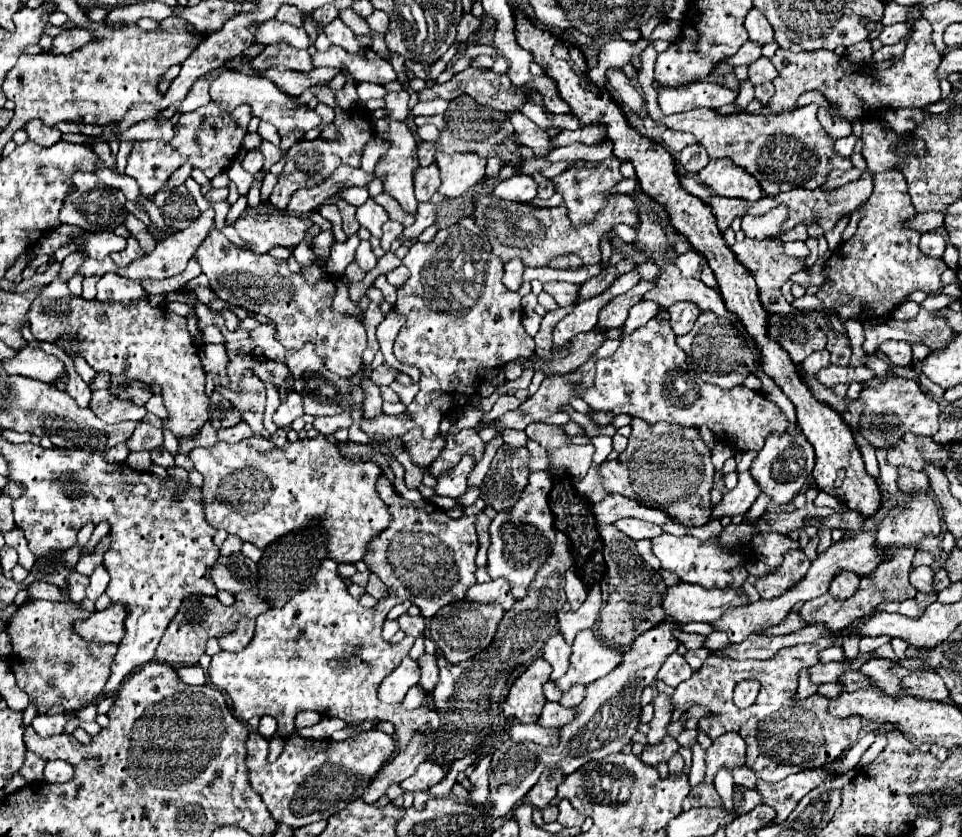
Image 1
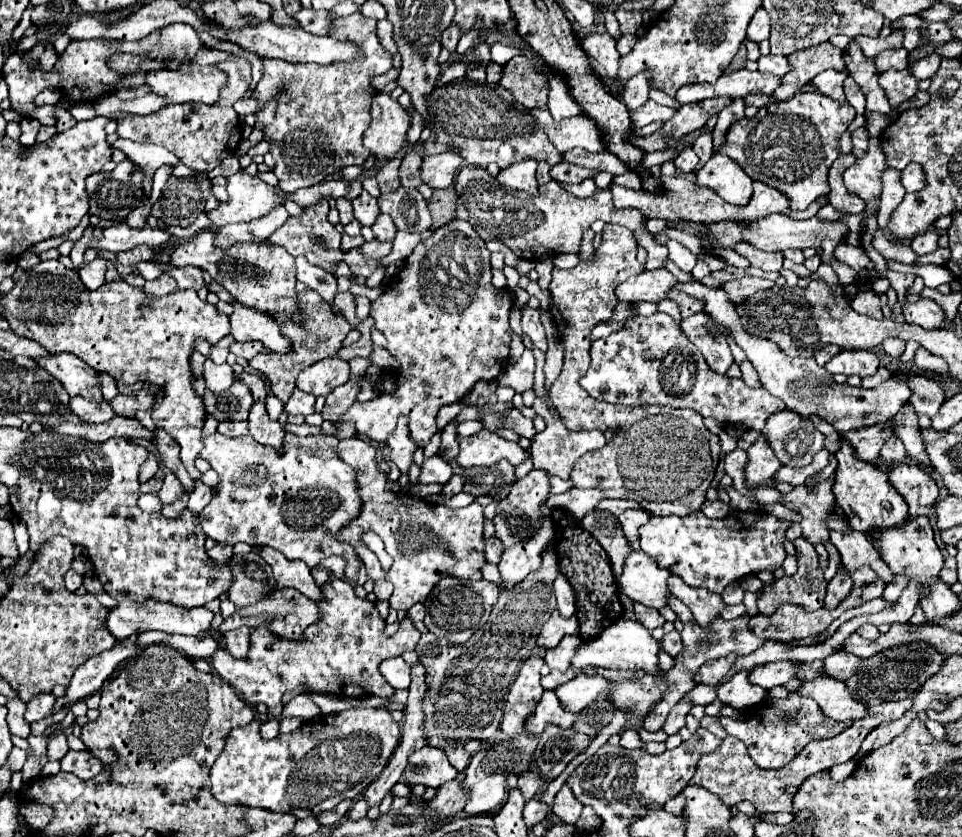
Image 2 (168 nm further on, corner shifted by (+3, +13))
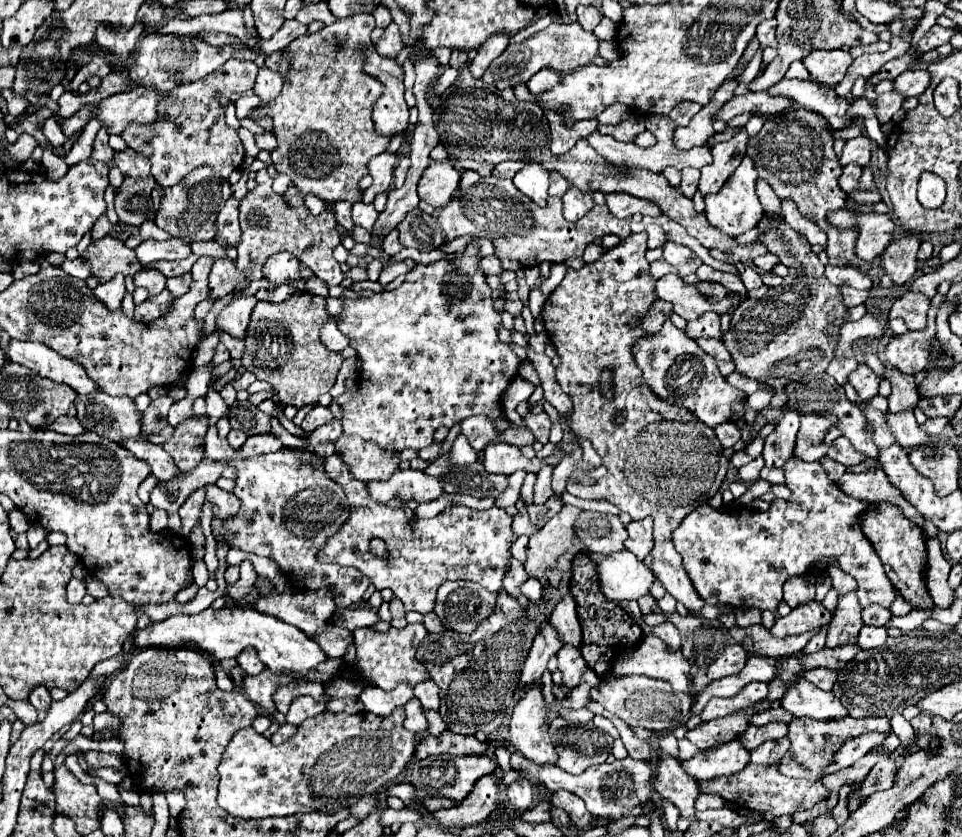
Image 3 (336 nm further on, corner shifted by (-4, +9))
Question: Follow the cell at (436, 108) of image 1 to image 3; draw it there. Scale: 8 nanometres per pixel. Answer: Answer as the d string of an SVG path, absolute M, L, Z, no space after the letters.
M498 31L494 37L488 37L488 41L478 49L478 55L470 63L470 73L480 79L480 75L486 71L486 67L508 47L510 35Z

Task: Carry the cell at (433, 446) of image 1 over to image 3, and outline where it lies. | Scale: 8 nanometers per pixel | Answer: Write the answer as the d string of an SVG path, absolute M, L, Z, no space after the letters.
M350 435L338 437L336 453L342 455L342 461L346 461L352 477L362 481L388 479L400 463L392 449L384 451L374 443Z

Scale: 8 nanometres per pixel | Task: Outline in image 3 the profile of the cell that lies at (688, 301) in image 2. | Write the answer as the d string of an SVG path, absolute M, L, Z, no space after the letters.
M700 281L698 287L700 287L700 291L702 291L706 297L710 297L710 299L722 299L722 297L728 293L728 289L726 289L724 285L720 285L720 283Z

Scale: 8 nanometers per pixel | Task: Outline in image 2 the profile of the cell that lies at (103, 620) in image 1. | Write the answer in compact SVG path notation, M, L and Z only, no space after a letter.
M123 599L117 603L117 607L109 609L107 617L103 619L103 625L107 627L107 631L115 637L115 639L123 639L129 637L131 633L141 633L141 631L165 631L165 633L179 633L179 635L197 635L205 629L209 629L213 619L213 613L205 607L193 607L193 609L183 609L179 605L171 605L167 601L155 601L155 599L147 599L143 603L135 601L135 599Z

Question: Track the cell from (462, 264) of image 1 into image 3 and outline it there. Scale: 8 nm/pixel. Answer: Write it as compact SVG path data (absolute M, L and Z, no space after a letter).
M470 243L466 253L454 255L452 261L416 265L398 289L356 301L344 299L338 329L350 339L350 347L362 363L358 395L342 405L344 433L382 445L382 449L392 443L398 451L406 447L418 451L432 445L432 435L438 427L452 429L472 415L486 415L498 433L516 427L502 411L502 395L518 375L520 359L498 339L502 317L492 307L492 289L478 269L480 259L476 253L476 243Z

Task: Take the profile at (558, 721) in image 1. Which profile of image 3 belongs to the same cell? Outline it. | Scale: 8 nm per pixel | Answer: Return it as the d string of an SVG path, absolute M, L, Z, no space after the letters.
M630 675L630 677L606 677L598 689L592 689L592 701L598 701L606 711L620 717L632 727L644 727L650 731L672 731L674 727L686 725L690 719L690 707L692 697L686 693L678 693L672 689L670 683L642 677L642 675Z

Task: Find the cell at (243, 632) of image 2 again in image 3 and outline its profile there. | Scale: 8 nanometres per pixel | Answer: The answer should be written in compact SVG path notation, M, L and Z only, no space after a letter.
M246 649L246 653L242 653L242 657L238 657L238 663L246 671L246 675L258 675L264 671L262 661L258 659L258 655L252 649Z

